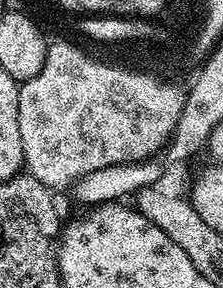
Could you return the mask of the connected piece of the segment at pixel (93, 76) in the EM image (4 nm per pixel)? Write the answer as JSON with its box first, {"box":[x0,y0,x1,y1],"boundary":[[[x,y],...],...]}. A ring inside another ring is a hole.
{"box":[18,41,186,188],"boundary":[[[51,41],[46,47],[46,59],[44,60],[44,68],[40,68],[40,72],[36,72],[36,76],[32,76],[32,80],[21,83],[18,87],[18,115],[20,116],[20,144],[24,144],[24,166],[25,169],[36,180],[40,180],[46,186],[51,188],[57,188],[57,186],[63,186],[63,188],[69,187],[77,178],[84,176],[90,172],[96,172],[98,168],[108,168],[109,166],[125,166],[128,162],[144,162],[155,157],[154,153],[158,149],[165,147],[169,143],[174,129],[176,128],[176,120],[180,120],[180,112],[184,108],[186,103],[186,90],[183,87],[174,86],[178,84],[171,84],[165,77],[159,76],[159,78],[153,78],[150,74],[145,74],[142,70],[125,70],[122,66],[109,66],[106,62],[97,62],[94,58],[89,58],[84,51],[78,46],[73,46],[70,42],[54,42]]]}

